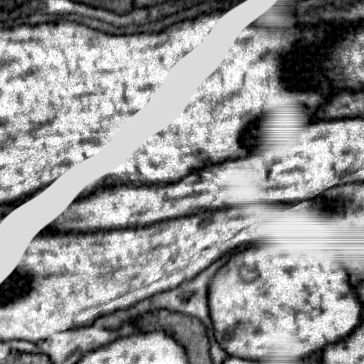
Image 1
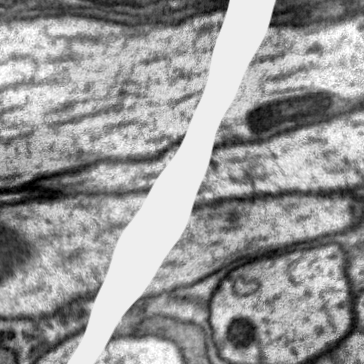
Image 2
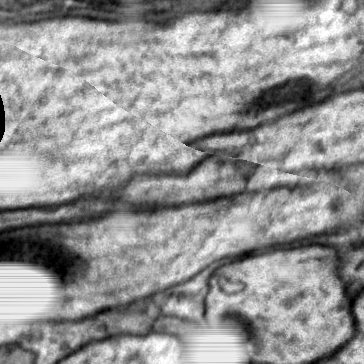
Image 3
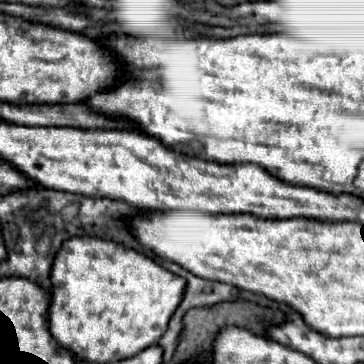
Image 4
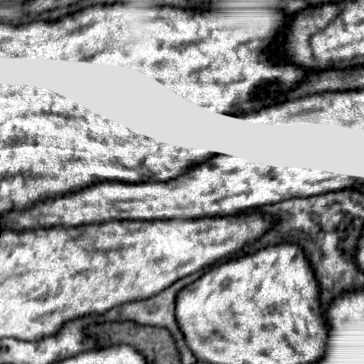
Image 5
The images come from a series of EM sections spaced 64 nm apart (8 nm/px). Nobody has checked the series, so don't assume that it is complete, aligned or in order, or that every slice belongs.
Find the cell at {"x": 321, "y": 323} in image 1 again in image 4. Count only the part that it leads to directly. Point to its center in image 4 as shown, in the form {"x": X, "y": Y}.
{"x": 106, "y": 304}

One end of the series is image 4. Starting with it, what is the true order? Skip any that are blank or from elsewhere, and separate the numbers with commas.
4, 5, 1, 2, 3

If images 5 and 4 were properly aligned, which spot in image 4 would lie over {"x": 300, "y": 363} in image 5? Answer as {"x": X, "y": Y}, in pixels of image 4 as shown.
{"x": 65, "y": 346}

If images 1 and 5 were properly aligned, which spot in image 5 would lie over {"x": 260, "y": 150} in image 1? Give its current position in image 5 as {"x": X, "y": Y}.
{"x": 268, "y": 109}

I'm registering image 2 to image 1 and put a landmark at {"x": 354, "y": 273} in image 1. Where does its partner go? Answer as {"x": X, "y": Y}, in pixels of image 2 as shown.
{"x": 351, "y": 281}

